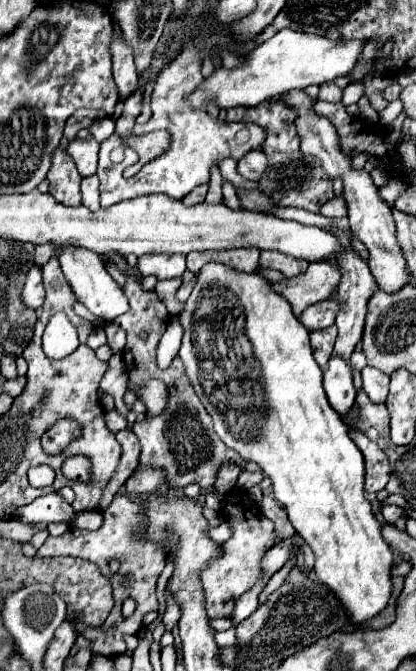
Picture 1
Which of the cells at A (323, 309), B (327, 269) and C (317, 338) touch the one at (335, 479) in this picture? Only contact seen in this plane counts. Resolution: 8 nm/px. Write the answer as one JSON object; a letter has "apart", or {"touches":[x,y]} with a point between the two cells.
{"A":{"touches":[303,324]},"B":{"touches":[286,299]},"C":{"touches":[312,353]}}

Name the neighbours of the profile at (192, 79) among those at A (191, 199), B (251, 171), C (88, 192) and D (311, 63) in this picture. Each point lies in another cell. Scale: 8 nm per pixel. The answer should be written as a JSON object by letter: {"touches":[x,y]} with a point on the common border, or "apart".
{"A":{"touches":[194,188]},"B":{"touches":[247,153]},"C":{"touches":[99,192]},"D":{"touches":[191,93]}}

